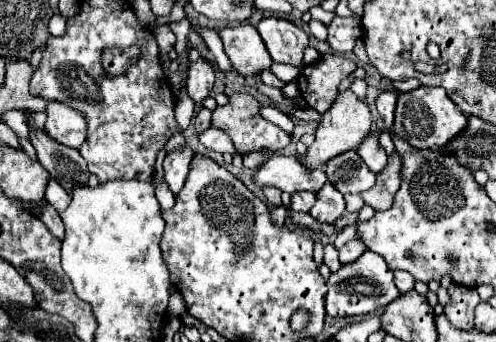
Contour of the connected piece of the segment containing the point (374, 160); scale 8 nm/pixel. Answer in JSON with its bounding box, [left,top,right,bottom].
[358,119,386,173]

